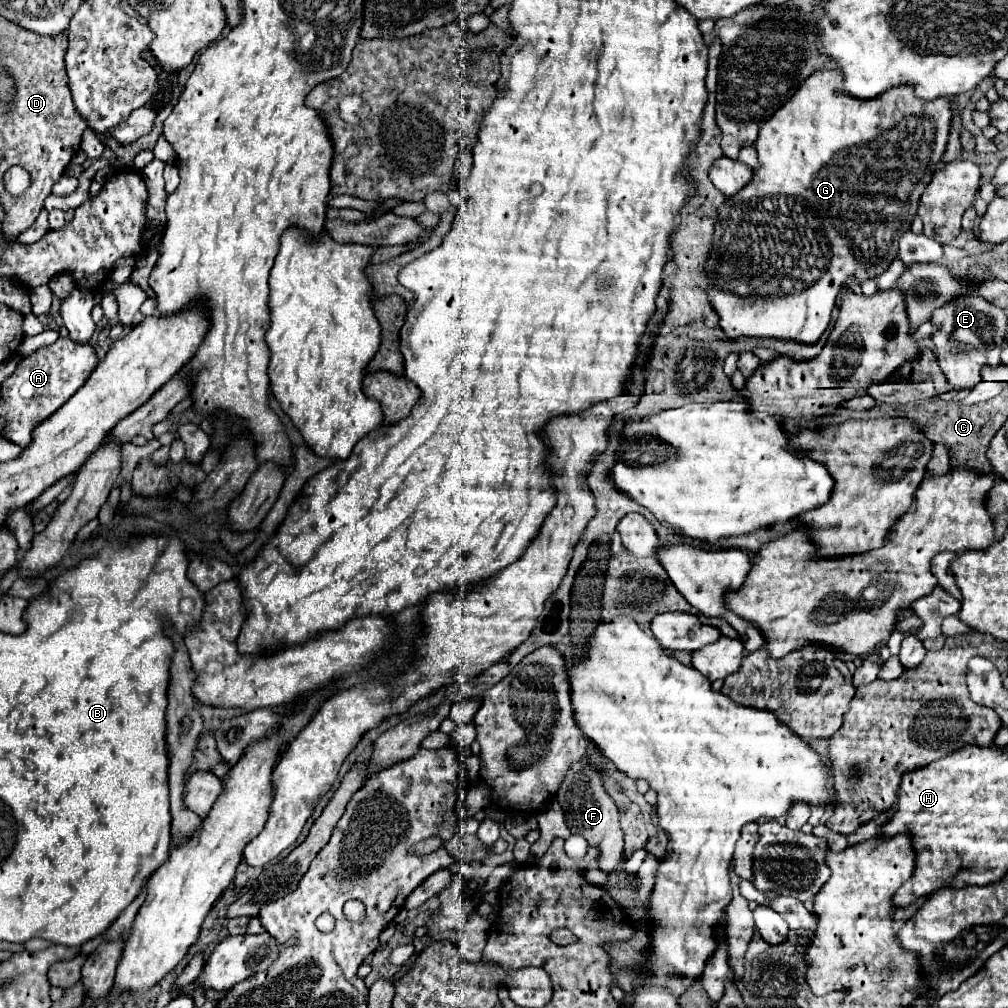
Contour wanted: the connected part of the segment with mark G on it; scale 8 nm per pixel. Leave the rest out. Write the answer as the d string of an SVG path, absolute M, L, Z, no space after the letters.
M822 69L818 73L812 73L804 81L802 89L798 89L798 93L792 97L792 101L782 105L782 109L778 109L778 113L774 113L774 117L770 117L766 125L762 125L758 135L758 145L754 145L760 159L760 167L754 171L754 179L734 197L730 197L726 205L722 205L722 209L718 209L718 223L716 223L706 271L710 277L708 295L712 301L712 307L720 315L720 327L724 329L726 337L730 339L778 337L778 339L794 339L800 343L816 343L830 323L830 313L834 309L836 295L840 287L846 283L846 277L856 275L858 281L864 281L864 279L882 275L888 269L888 265L896 259L898 237L902 237L902 233L910 227L918 209L920 193L930 183L930 177L938 169L940 159L946 151L952 115L954 115L952 99L938 97L934 101L924 101L916 97L912 85L892 87L874 99L856 99L842 91L842 73L838 69L830 69L830 71Z

